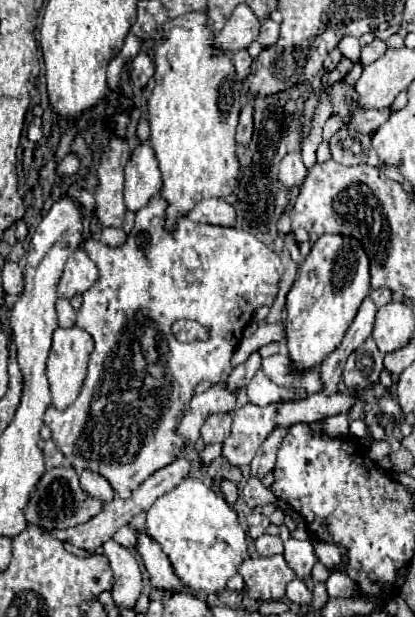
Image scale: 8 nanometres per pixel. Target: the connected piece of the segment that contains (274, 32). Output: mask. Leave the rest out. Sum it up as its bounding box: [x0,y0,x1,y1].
[259,18,279,48]

